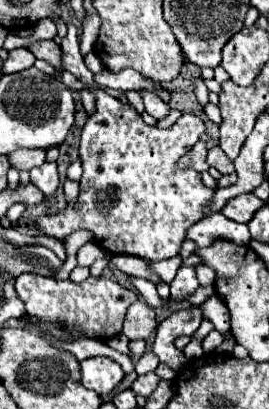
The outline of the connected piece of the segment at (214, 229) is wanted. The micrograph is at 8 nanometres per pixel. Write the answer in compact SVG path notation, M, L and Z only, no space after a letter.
M213 213L211 217L205 217L203 221L197 221L195 225L191 225L191 229L187 231L187 239L193 239L199 247L213 245L215 239L217 241L227 239L227 241L233 241L235 245L249 245L251 235L247 225L235 223L223 217L223 213Z

